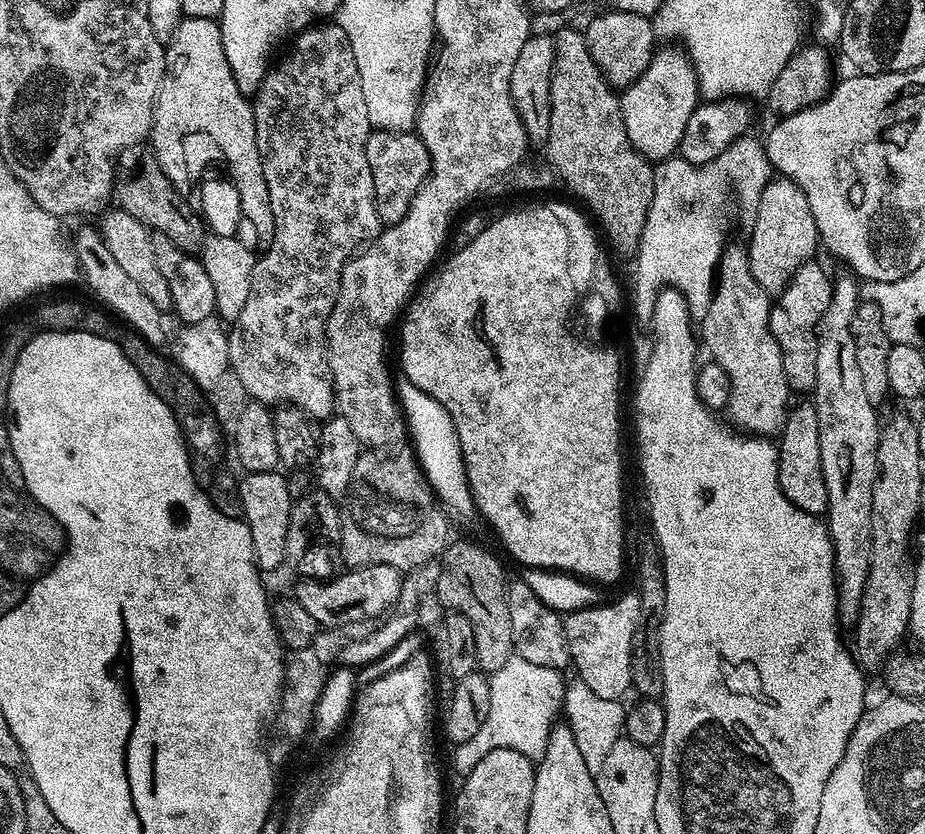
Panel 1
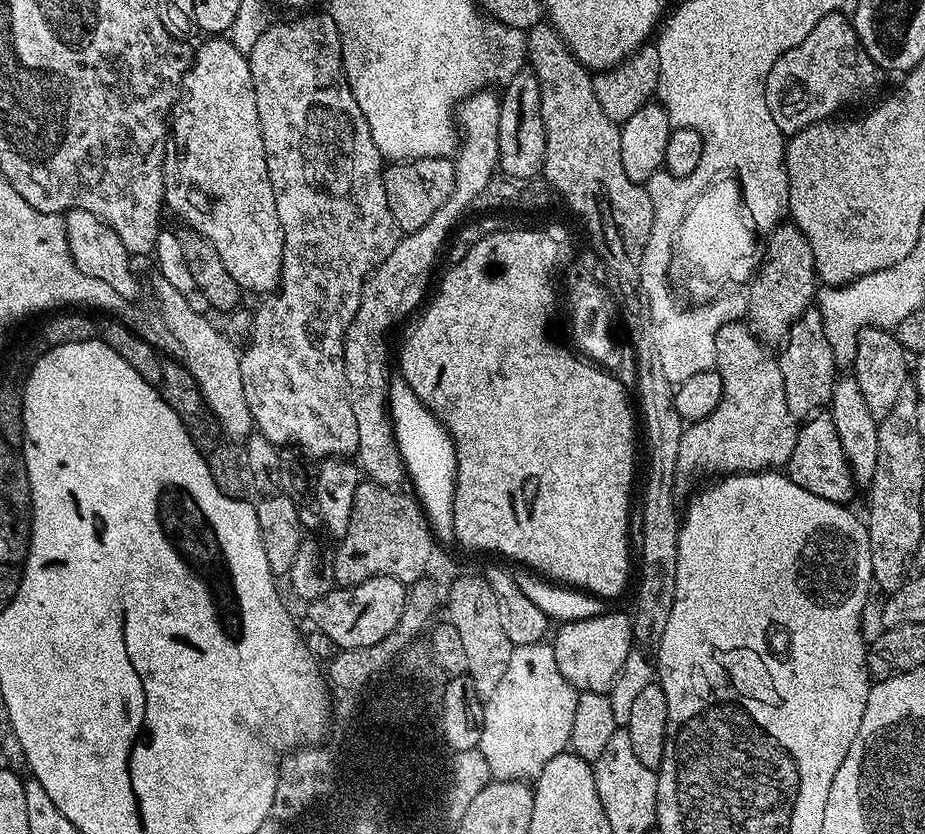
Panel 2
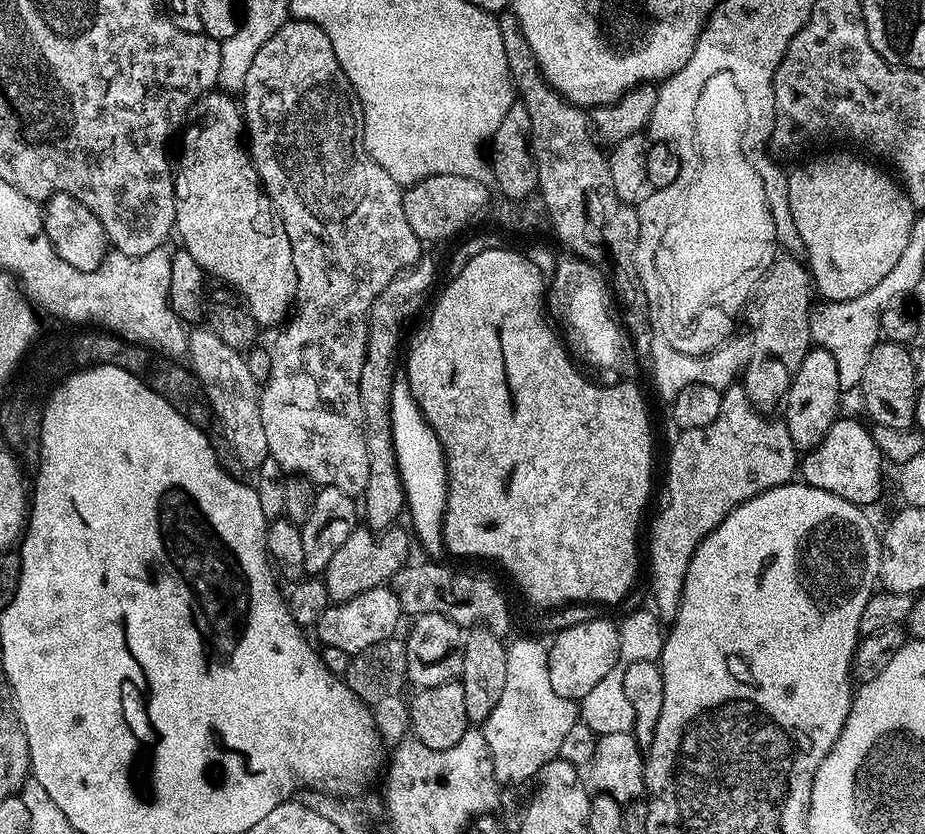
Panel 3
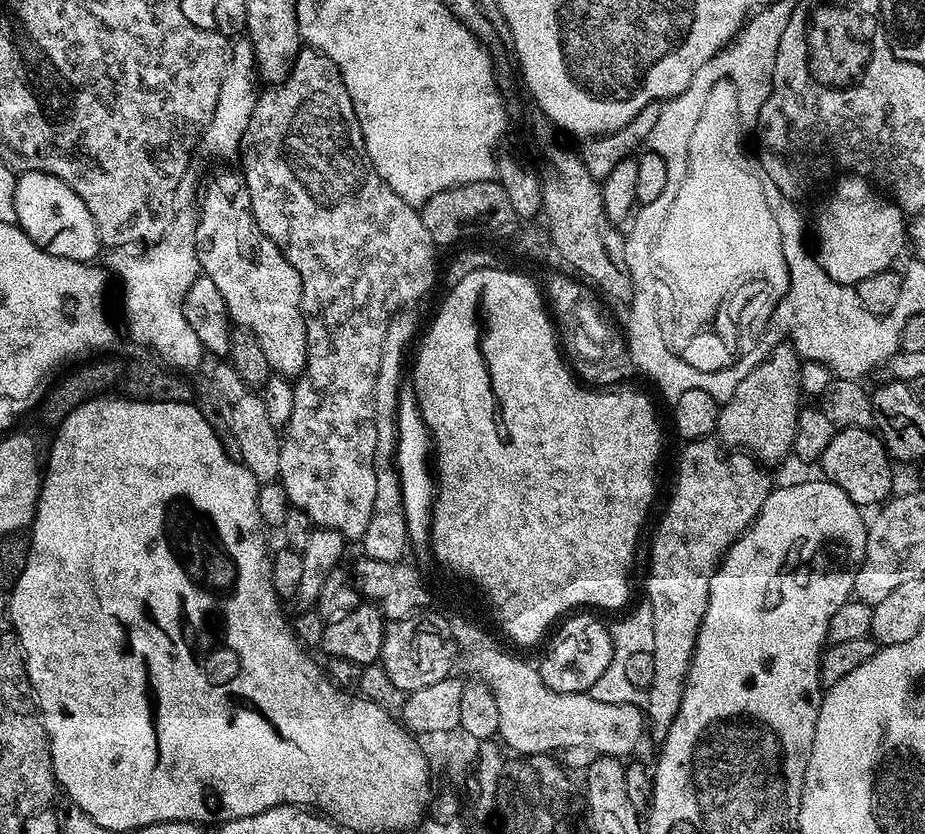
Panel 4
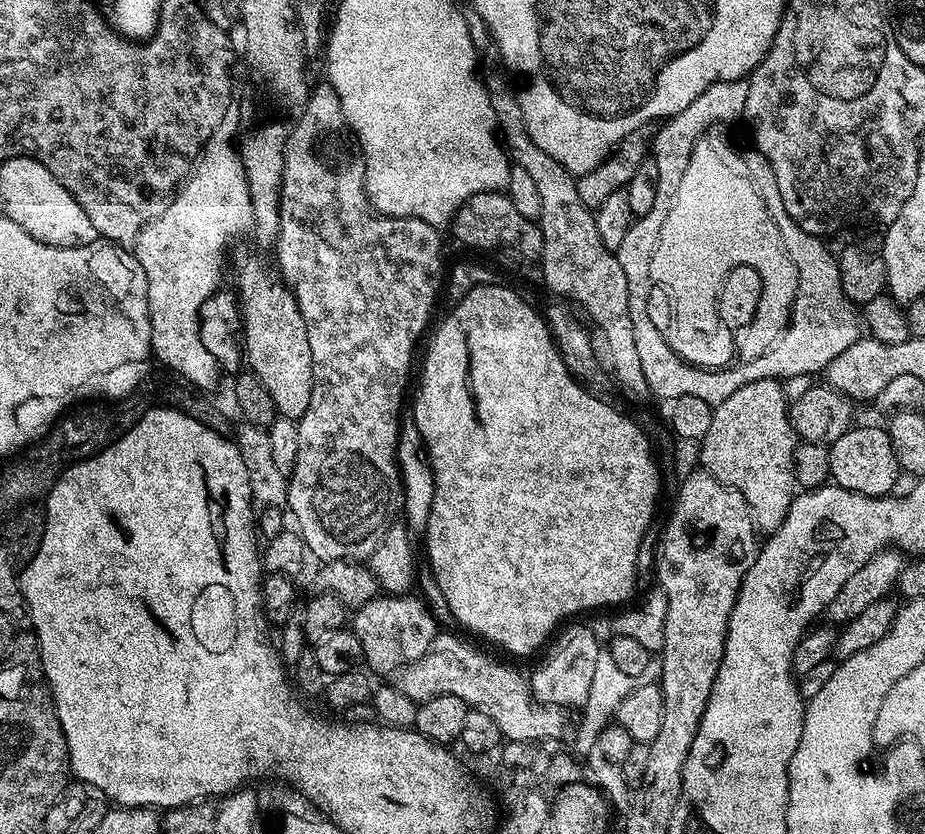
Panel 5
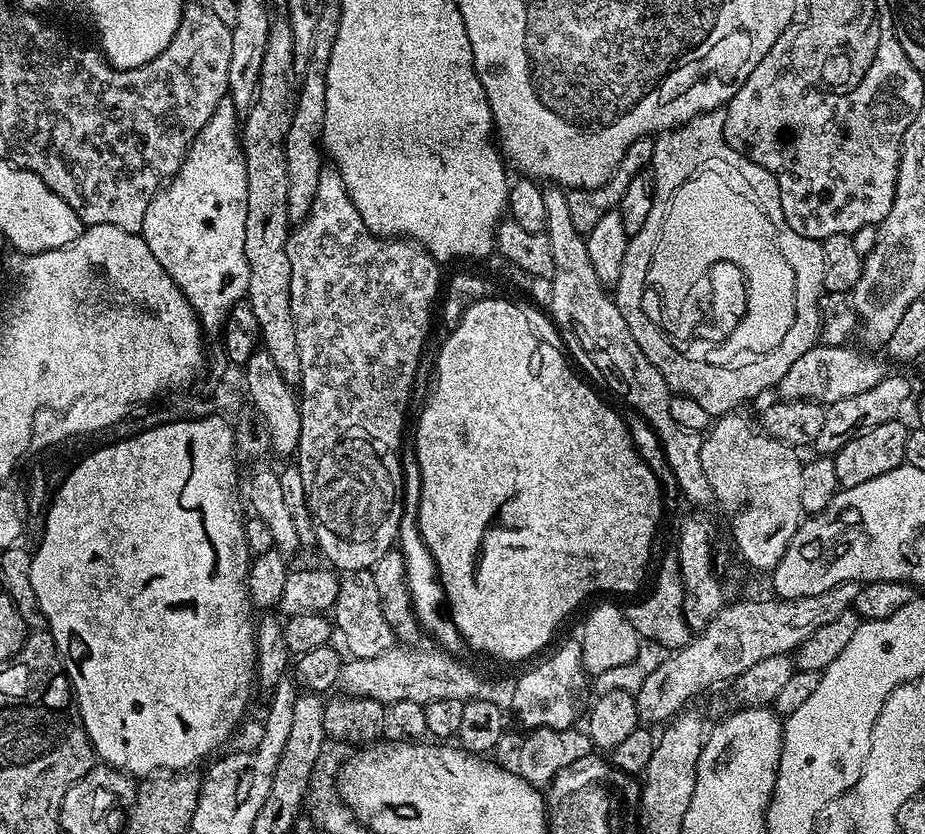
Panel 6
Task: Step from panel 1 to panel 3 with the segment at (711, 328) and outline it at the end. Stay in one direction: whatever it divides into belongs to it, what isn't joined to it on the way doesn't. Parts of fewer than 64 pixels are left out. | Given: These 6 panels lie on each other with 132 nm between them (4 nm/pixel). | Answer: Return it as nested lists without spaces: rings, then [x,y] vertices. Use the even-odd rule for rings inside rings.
[[[737,382],[732,384],[729,388],[723,389],[722,402],[718,404],[718,418],[714,418],[714,422],[710,422],[710,426],[685,428],[679,433],[680,437],[673,442],[672,449],[668,452],[668,469],[664,472],[664,505],[661,506],[660,513],[657,514],[656,521],[652,524],[652,537],[648,540],[648,564],[652,567],[652,600],[656,603],[656,605],[654,605],[654,611],[661,621],[671,622],[676,619],[676,611],[680,609],[680,595],[684,593],[684,579],[688,573],[692,556],[698,550],[700,543],[704,541],[739,504],[755,496],[760,496],[766,490],[787,484],[797,475],[798,450],[790,438],[790,430],[786,430],[783,419],[776,418],[776,420],[771,420],[768,416],[771,415],[765,414],[761,409],[753,406],[750,402],[750,398],[746,394],[743,383]]]

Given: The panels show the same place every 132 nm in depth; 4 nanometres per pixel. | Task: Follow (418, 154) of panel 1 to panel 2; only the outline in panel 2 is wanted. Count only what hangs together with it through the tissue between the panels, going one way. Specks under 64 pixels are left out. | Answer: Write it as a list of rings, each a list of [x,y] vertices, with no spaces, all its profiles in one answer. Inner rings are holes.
[[[447,156],[392,162],[384,169],[384,185],[390,214],[394,214],[394,222],[398,222],[401,233],[417,232],[434,218],[434,210],[438,210],[455,190],[456,165]]]

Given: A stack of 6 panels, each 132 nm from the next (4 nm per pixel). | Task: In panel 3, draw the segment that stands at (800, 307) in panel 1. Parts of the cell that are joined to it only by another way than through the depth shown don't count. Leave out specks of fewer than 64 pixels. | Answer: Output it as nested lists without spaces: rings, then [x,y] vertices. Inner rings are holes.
[[[813,346],[808,350],[808,356],[798,366],[798,374],[794,374],[788,394],[782,401],[782,419],[786,430],[790,430],[790,438],[801,453],[809,452],[822,438],[826,438],[826,430],[834,426],[841,415],[840,397],[842,391],[839,384],[838,367],[834,358],[824,348]]]

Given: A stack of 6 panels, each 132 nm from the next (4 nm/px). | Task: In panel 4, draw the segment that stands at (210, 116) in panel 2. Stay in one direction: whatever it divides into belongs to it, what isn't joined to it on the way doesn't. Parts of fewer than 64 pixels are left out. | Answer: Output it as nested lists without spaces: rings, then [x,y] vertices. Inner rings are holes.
[[[239,171],[216,172],[209,178],[208,185],[205,188],[203,185],[202,195],[198,200],[198,215],[196,217],[196,257],[200,263],[202,275],[210,278],[210,282],[214,282],[214,286],[218,286],[222,298],[226,302],[229,320],[232,321],[233,325],[239,326],[243,331],[250,333],[256,340],[257,349],[262,354],[266,354],[266,362],[268,363],[269,369],[275,375],[277,372],[280,376],[292,376],[291,378],[299,377],[300,373],[304,371],[306,358],[308,357],[308,335],[306,334],[306,326],[304,325],[304,310],[300,306],[302,302],[302,278],[298,274],[298,270],[294,270],[294,266],[290,266],[290,262],[284,257],[282,250],[278,250],[278,246],[274,246],[274,242],[270,238],[266,238],[266,234],[262,234],[258,222],[252,217],[250,194],[248,193],[248,187],[246,186],[244,177]]]

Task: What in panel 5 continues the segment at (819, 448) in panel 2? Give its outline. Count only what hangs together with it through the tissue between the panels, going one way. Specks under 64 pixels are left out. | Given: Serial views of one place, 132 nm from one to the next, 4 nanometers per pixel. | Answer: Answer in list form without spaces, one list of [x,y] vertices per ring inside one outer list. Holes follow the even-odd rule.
[[[853,426],[848,432],[842,434],[837,441],[834,441],[828,448],[830,454],[830,480],[835,487],[845,488],[854,494],[863,496],[884,496],[893,491],[896,479],[902,476],[902,469],[898,458],[894,454],[894,442],[890,442],[890,434],[887,427],[880,428],[859,428]]]

